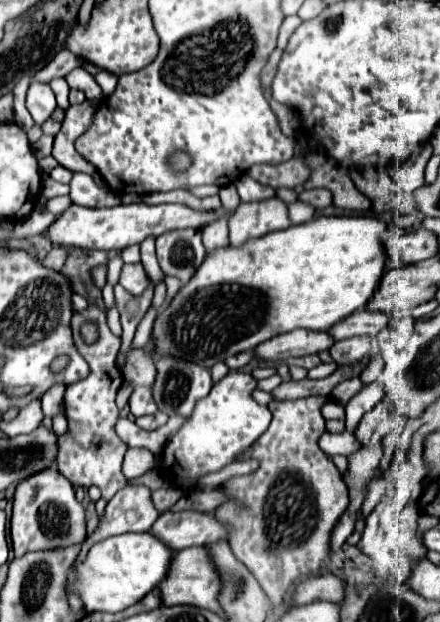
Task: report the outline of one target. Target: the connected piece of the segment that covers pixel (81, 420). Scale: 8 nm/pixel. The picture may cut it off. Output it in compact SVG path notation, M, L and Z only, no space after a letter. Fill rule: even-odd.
M88 299L88 307L84 311L74 311L70 327L72 327L76 349L90 365L90 373L82 381L68 385L66 395L64 395L68 431L62 435L62 439L58 439L58 445L60 445L58 471L74 485L82 485L82 487L96 485L102 491L102 497L108 501L114 497L118 489L126 485L126 479L120 467L122 467L122 459L128 447L114 429L120 419L120 409L116 405L116 393L122 385L122 371L116 367L116 355L120 351L120 337L116 337L110 331L108 321L106 321L106 311L100 309L92 299ZM88 319L100 323L98 325L100 339L94 345L86 345L80 339L80 325Z

